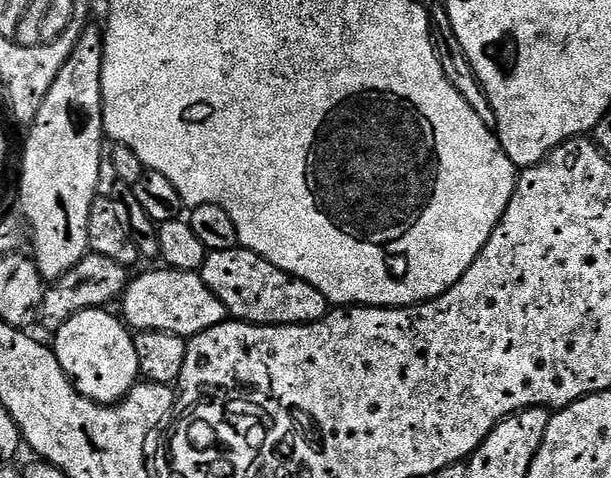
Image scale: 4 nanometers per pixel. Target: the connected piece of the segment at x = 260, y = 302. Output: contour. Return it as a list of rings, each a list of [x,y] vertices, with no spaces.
[[[240,246],[210,251],[199,275],[211,294],[223,302],[226,313],[243,324],[314,324],[331,310],[329,301],[315,286],[279,270],[259,254]]]

